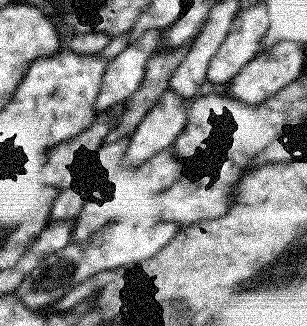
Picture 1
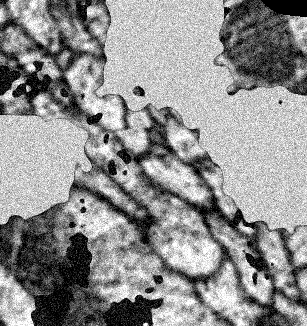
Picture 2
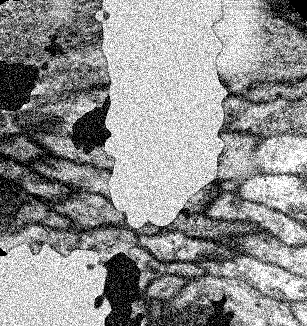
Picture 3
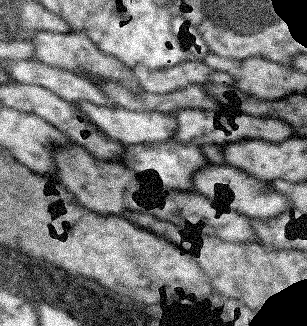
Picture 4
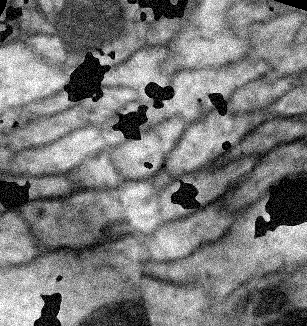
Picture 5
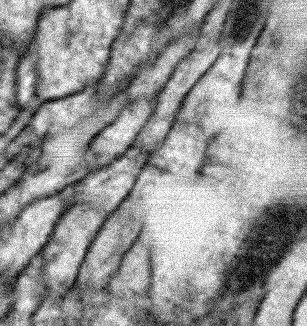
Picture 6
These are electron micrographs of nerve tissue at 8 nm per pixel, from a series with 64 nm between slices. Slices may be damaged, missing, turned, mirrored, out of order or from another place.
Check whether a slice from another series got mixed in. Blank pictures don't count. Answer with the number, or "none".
none

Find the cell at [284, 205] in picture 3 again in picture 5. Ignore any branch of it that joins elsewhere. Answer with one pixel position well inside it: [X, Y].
[200, 145]

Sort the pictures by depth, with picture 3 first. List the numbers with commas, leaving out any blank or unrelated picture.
3, 1, 6, 4, 2, 5

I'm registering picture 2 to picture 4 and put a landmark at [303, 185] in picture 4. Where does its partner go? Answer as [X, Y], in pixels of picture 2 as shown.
[55, 65]

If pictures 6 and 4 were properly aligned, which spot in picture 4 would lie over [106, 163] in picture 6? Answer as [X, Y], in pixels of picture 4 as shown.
[174, 144]

